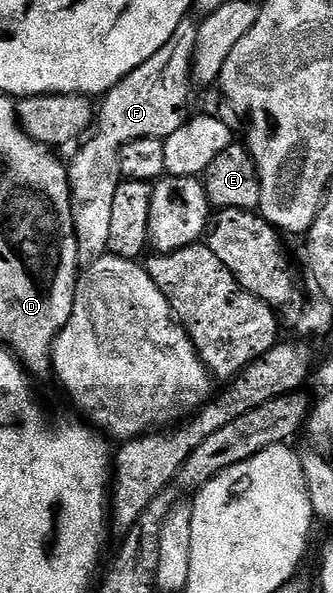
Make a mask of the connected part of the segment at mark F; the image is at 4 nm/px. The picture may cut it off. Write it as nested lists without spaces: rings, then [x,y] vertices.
[[[193,20],[182,22],[172,40],[168,40],[168,44],[164,44],[156,56],[144,60],[140,68],[136,68],[104,95],[102,106],[100,102],[96,114],[98,135],[95,138],[87,137],[81,143],[82,151],[75,156],[74,163],[69,163],[74,235],[78,241],[78,257],[83,263],[89,264],[103,257],[110,245],[108,231],[112,229],[112,204],[116,188],[124,180],[120,166],[124,147],[132,140],[141,138],[165,140],[191,117],[190,86],[198,25]]]

